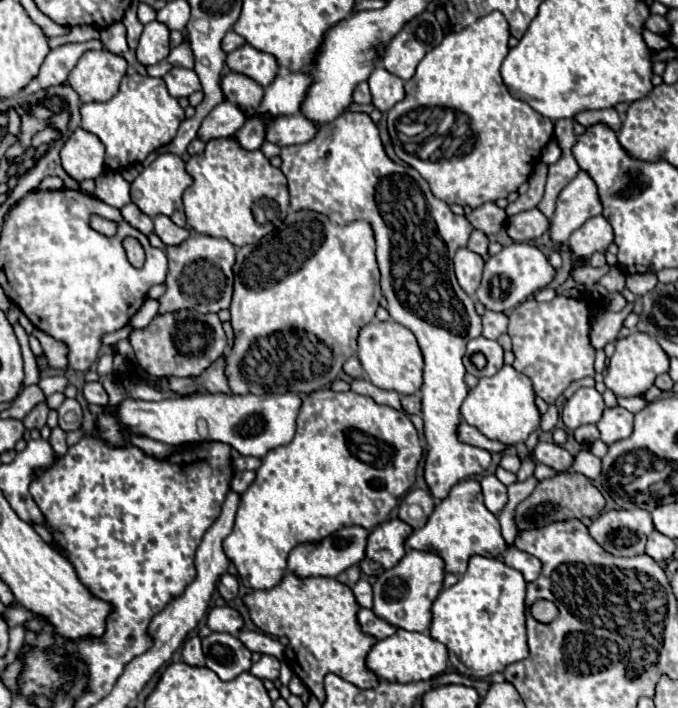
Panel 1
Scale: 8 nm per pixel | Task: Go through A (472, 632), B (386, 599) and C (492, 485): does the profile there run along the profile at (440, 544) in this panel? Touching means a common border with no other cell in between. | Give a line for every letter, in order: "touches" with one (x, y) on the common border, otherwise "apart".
A: touches (478, 555)
B: touches (433, 553)
C: touches (483, 498)

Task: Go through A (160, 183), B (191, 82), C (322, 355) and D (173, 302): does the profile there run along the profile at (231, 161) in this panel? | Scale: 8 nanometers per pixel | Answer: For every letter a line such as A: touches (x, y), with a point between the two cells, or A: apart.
A: touches (189, 186)
B: apart
C: touches (268, 233)
D: touches (216, 237)

